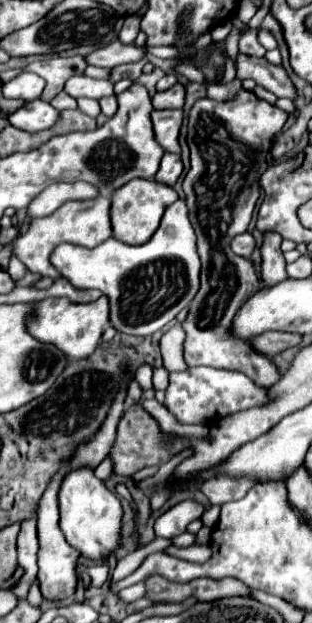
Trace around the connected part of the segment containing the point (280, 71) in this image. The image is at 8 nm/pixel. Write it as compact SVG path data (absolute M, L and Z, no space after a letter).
M239 53L237 59L237 77L243 79L253 79L257 85L265 87L267 91L275 93L277 97L287 97L287 99L295 99L295 87L291 83L291 79L287 77L283 67L277 67L273 63L269 63L265 57L249 57Z

